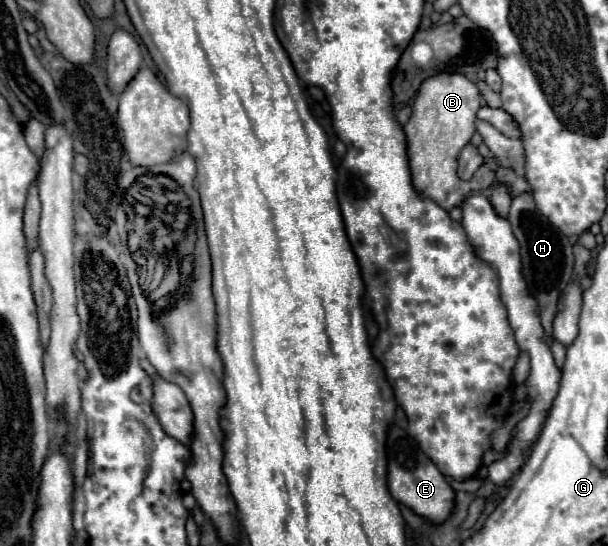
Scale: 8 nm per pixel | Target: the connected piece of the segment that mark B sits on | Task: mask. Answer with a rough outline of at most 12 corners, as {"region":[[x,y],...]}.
{"region":[[463,73],[425,79],[403,131],[413,187],[453,209],[481,93]]}

